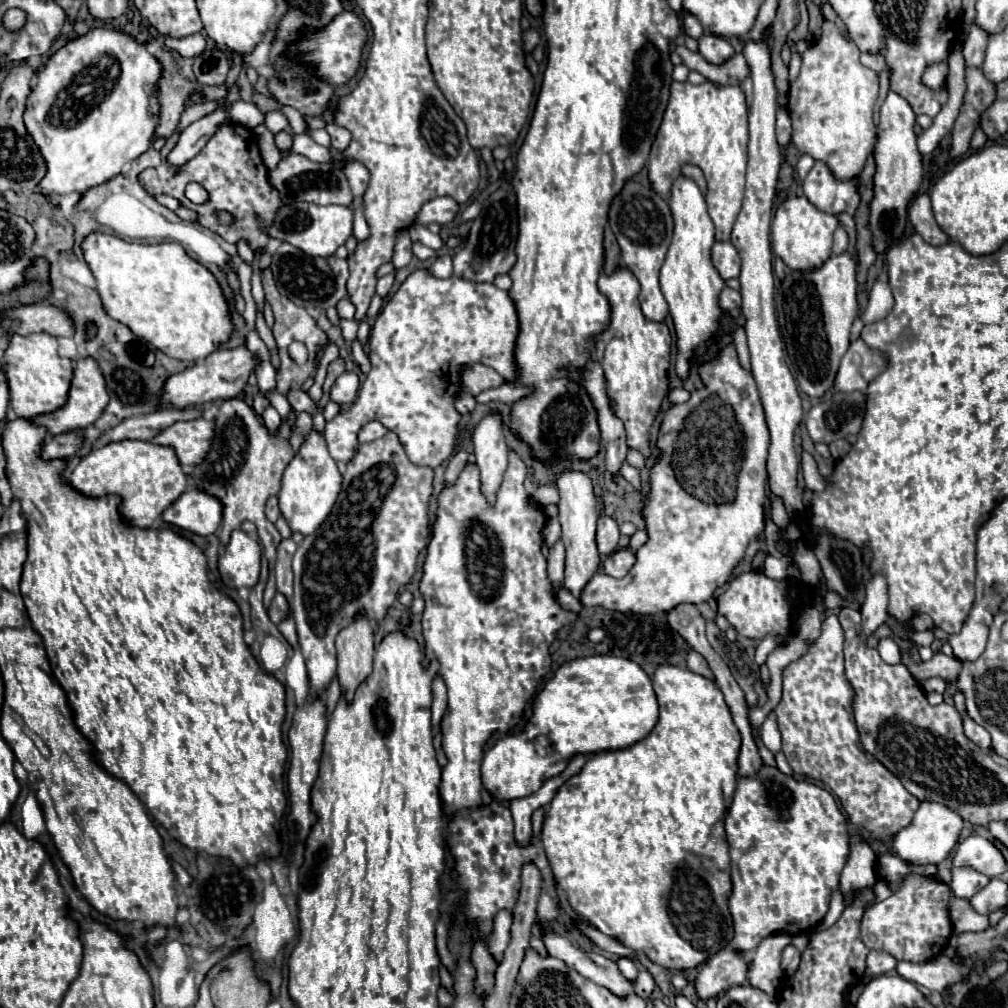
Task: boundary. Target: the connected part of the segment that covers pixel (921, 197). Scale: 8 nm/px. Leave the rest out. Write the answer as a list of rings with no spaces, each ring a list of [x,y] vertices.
[[[918,194],[910,208],[908,208],[908,218],[914,226],[914,230],[928,242],[928,244],[934,244],[934,246],[940,246],[940,244],[946,244],[950,238],[940,230],[940,226],[936,224],[934,220],[934,214],[932,214],[932,206],[930,206],[930,196],[928,194]]]

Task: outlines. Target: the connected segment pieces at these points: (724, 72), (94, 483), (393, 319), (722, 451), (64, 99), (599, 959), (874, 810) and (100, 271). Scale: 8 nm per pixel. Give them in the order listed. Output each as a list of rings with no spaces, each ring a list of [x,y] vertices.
[[[678,46],[676,52],[682,56],[682,62],[690,68],[700,72],[706,80],[716,82],[716,84],[740,84],[748,76],[748,64],[742,54],[734,54],[722,64],[710,64],[704,60],[698,52],[688,50],[686,46]]]
[[[140,440],[114,442],[92,450],[78,466],[74,466],[66,476],[66,482],[88,498],[110,494],[122,498],[118,512],[124,524],[136,528],[150,528],[152,522],[186,490],[186,474],[182,472],[174,450]]]
[[[416,270],[406,278],[400,290],[386,302],[382,312],[372,326],[368,344],[370,344],[370,364],[372,370],[366,374],[358,398],[350,408],[342,408],[334,420],[326,424],[326,442],[330,456],[346,464],[358,450],[358,430],[378,420],[388,430],[396,432],[410,462],[418,466],[436,468],[444,460],[448,460],[456,450],[456,434],[460,414],[454,408],[454,398],[460,390],[460,370],[464,364],[480,362],[484,366],[492,366],[506,382],[518,380],[516,366],[516,336],[520,332],[520,320],[516,306],[506,290],[496,288],[494,284],[478,284],[462,278],[434,278],[426,270]]]
[[[734,344],[724,346],[718,352],[718,356],[714,356],[708,362],[698,364],[696,370],[700,374],[700,380],[702,380],[704,388],[702,390],[694,390],[690,394],[688,402],[672,404],[664,412],[664,418],[662,418],[662,424],[660,424],[660,430],[658,430],[656,446],[660,448],[662,456],[650,468],[650,492],[644,496],[644,506],[642,506],[642,516],[644,516],[644,522],[646,522],[648,542],[638,548],[636,564],[630,568],[628,576],[624,576],[622,580],[610,578],[610,576],[606,576],[602,572],[594,574],[590,578],[590,582],[586,584],[586,588],[582,590],[582,594],[580,594],[580,604],[582,606],[600,606],[600,608],[606,608],[606,610],[620,610],[620,612],[634,612],[634,614],[656,614],[656,612],[668,612],[668,610],[672,610],[680,602],[700,604],[704,600],[710,600],[714,590],[724,586],[732,578],[732,570],[744,558],[744,552],[746,552],[746,546],[750,544],[750,540],[758,538],[764,532],[764,498],[766,498],[766,480],[768,480],[768,474],[766,474],[766,456],[768,456],[770,434],[768,434],[768,426],[766,426],[766,420],[764,420],[764,408],[762,408],[762,402],[760,402],[756,380],[752,378],[752,374],[748,370],[744,370],[740,366]]]
[[[94,28],[86,36],[68,42],[52,54],[38,72],[36,86],[32,88],[24,110],[26,130],[36,148],[40,148],[46,164],[46,176],[40,180],[38,190],[46,198],[66,196],[72,192],[84,194],[86,190],[116,178],[126,164],[144,154],[150,148],[158,122],[158,78],[160,62],[146,50],[144,44],[138,44],[134,38],[116,30]]]
[[[556,932],[542,934],[542,940],[546,944],[546,950],[554,958],[560,958],[564,964],[568,964],[572,970],[576,970],[584,978],[608,988],[616,996],[628,996],[628,994],[634,992],[632,982],[626,980],[620,974],[616,962],[606,958],[604,954],[600,954],[596,950],[584,952],[574,942],[570,942],[568,938],[564,938]]]
[[[828,616],[822,622],[820,638],[814,640],[808,654],[784,668],[782,700],[774,710],[782,734],[782,752],[794,774],[820,780],[834,796],[838,796],[842,810],[848,814],[852,824],[866,830],[870,838],[888,842],[896,832],[900,832],[912,822],[912,816],[920,806],[920,802],[900,784],[900,780],[892,772],[888,772],[888,768],[884,768],[884,764],[880,764],[874,756],[868,756],[868,752],[864,752],[860,744],[860,732],[852,716],[852,700],[856,698],[856,692],[852,692],[852,686],[844,676],[842,642],[844,642],[844,632],[840,628],[838,618]]]
[[[90,232],[82,240],[80,248],[84,252],[88,268],[96,278],[96,292],[108,316],[128,326],[136,336],[148,340],[152,346],[160,348],[160,352],[164,352],[166,356],[186,362],[200,360],[230,338],[232,324],[228,318],[228,304],[216,278],[202,264],[192,260],[178,242],[140,244],[104,232]]]

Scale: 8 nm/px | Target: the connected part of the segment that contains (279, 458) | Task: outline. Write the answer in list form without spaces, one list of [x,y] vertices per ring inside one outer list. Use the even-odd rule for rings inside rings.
[[[240,398],[224,400],[214,416],[214,442],[204,460],[194,466],[192,474],[188,476],[194,486],[222,502],[222,530],[218,534],[220,546],[228,544],[230,532],[240,528],[244,520],[250,520],[258,526],[258,536],[263,547],[263,555],[268,558],[270,566],[274,566],[276,546],[280,544],[280,534],[276,526],[266,518],[264,508],[266,500],[272,494],[278,494],[282,474],[288,462],[294,458],[294,452],[288,444],[290,438],[290,424],[282,422],[280,436],[270,436],[266,426],[260,422],[256,412],[242,402]]]

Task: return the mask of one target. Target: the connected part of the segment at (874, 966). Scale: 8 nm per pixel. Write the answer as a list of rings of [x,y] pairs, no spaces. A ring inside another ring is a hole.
[[[872,950],[868,954],[868,960],[866,960],[866,976],[880,976],[880,974],[886,974],[886,972],[892,972],[896,966],[896,960],[892,956],[888,956],[886,952],[876,952]]]

